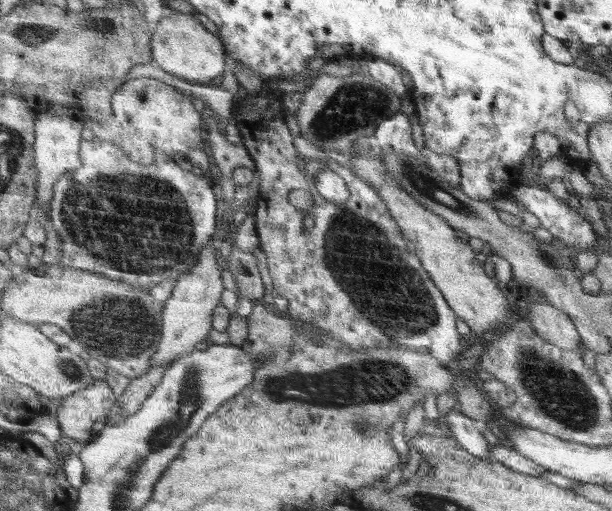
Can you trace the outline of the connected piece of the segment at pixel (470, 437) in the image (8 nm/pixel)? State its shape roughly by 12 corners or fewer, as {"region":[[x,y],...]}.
{"region":[[452,409],[444,416],[464,450],[490,457],[486,437],[476,421]]}

